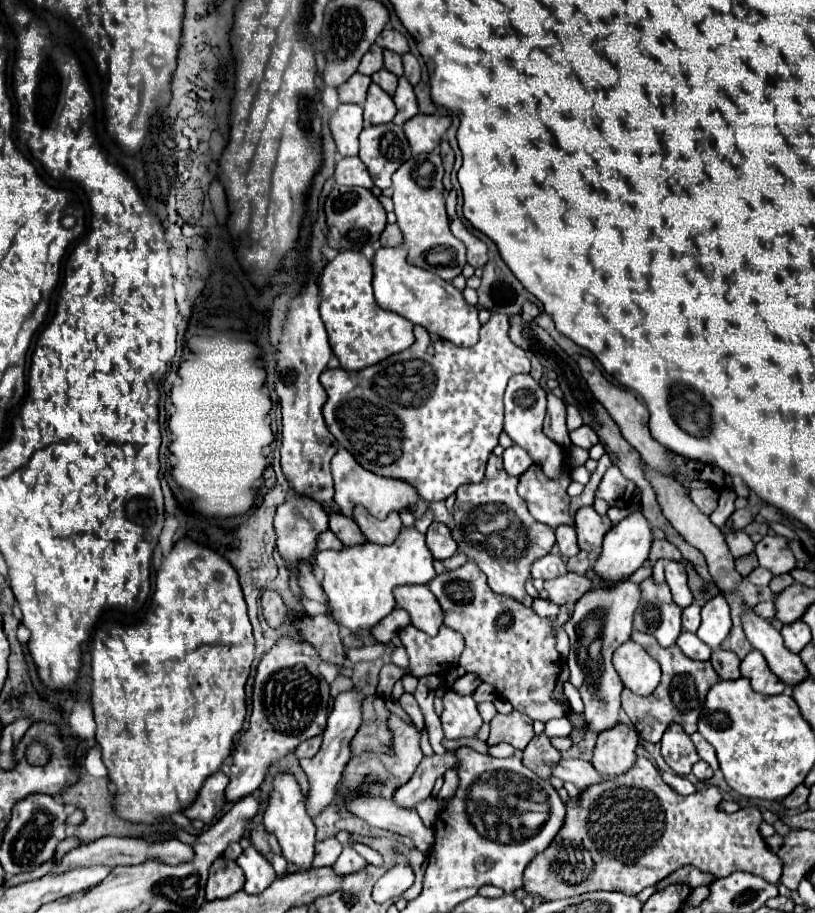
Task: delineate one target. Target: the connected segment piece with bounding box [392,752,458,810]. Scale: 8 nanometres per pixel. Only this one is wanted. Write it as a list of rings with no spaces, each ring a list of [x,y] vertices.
[[[452,752],[444,754],[444,756],[432,756],[432,758],[424,758],[420,762],[420,766],[416,768],[414,776],[396,790],[396,794],[392,796],[392,800],[396,802],[396,806],[404,806],[404,808],[416,808],[418,802],[430,798],[434,782],[438,780],[438,776],[444,774],[446,768],[456,768],[456,758]]]

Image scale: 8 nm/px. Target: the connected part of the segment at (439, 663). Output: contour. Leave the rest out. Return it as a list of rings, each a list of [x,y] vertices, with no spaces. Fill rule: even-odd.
[[[406,626],[400,630],[400,640],[410,658],[408,670],[416,678],[456,668],[464,650],[462,634],[448,626],[442,626],[436,636],[428,636],[414,626]]]

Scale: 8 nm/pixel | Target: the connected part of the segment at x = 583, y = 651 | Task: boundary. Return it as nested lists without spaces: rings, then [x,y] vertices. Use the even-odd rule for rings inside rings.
[[[622,580],[614,586],[598,588],[584,594],[574,608],[570,622],[566,624],[566,634],[570,636],[570,654],[568,654],[568,668],[570,668],[570,682],[578,688],[584,700],[584,718],[590,732],[604,732],[610,726],[618,726],[620,718],[620,694],[622,682],[612,666],[614,650],[630,640],[634,630],[634,612],[640,600],[640,584]]]

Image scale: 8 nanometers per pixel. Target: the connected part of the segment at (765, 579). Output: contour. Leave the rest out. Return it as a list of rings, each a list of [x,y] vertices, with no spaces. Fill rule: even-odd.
[[[756,568],[756,570],[752,570],[752,576],[748,576],[748,580],[752,582],[752,584],[756,584],[756,586],[768,586],[768,582],[772,580],[772,574],[766,570],[766,568]]]

